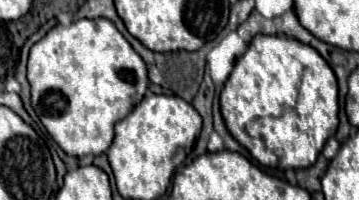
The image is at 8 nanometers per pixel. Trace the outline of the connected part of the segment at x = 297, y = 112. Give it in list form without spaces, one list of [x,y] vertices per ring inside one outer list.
[[[258,34],[228,76],[220,108],[228,132],[262,166],[308,168],[338,128],[338,84],[314,48],[286,36]]]

